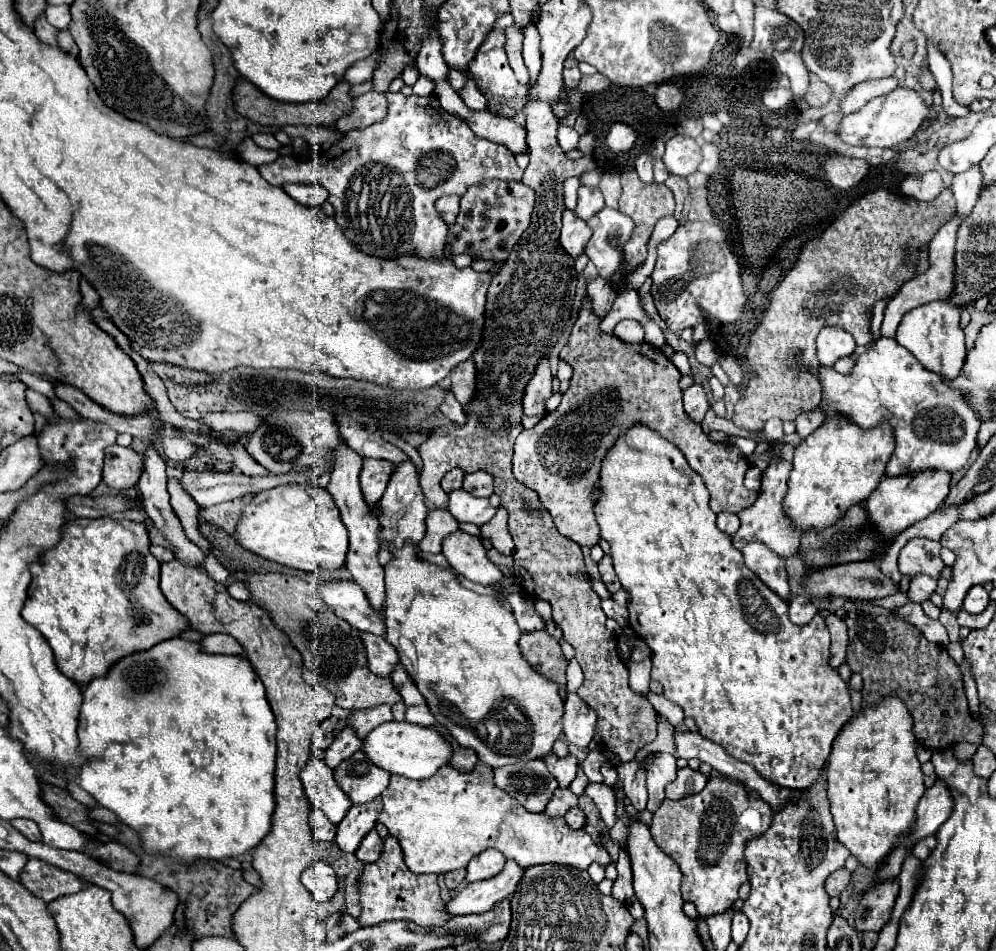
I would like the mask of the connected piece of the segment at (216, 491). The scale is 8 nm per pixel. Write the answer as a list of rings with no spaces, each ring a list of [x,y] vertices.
[[[330,463],[326,465],[316,467],[310,471],[295,472],[291,471],[288,475],[268,475],[268,477],[248,477],[244,473],[218,473],[218,471],[184,471],[182,477],[180,477],[180,485],[182,489],[202,507],[212,507],[216,503],[222,503],[222,501],[232,501],[236,497],[242,497],[246,493],[258,493],[262,489],[270,489],[270,487],[276,487],[276,485],[282,485],[282,483],[309,483],[311,479],[318,478],[323,473],[330,471]]]

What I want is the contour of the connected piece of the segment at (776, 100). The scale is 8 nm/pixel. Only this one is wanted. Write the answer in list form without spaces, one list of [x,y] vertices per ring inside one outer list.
[[[786,78],[780,80],[777,87],[764,93],[762,101],[764,101],[764,105],[766,105],[768,109],[772,109],[772,111],[778,111],[778,109],[782,109],[784,105],[790,105],[790,103],[794,101],[794,97],[792,97],[792,91],[790,91],[789,81]]]

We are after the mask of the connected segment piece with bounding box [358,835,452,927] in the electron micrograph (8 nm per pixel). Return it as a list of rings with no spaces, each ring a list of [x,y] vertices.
[[[388,835],[384,841],[384,853],[380,861],[368,863],[358,877],[358,893],[360,893],[360,927],[372,927],[382,921],[414,921],[420,927],[442,927],[452,919],[446,911],[444,901],[440,897],[438,875],[416,875],[404,863],[404,853],[394,835]]]

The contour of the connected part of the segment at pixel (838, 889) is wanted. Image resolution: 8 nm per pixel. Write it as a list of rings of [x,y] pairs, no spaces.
[[[840,869],[840,871],[834,871],[828,879],[826,879],[826,893],[830,897],[838,897],[846,885],[850,883],[850,873],[846,869]]]

